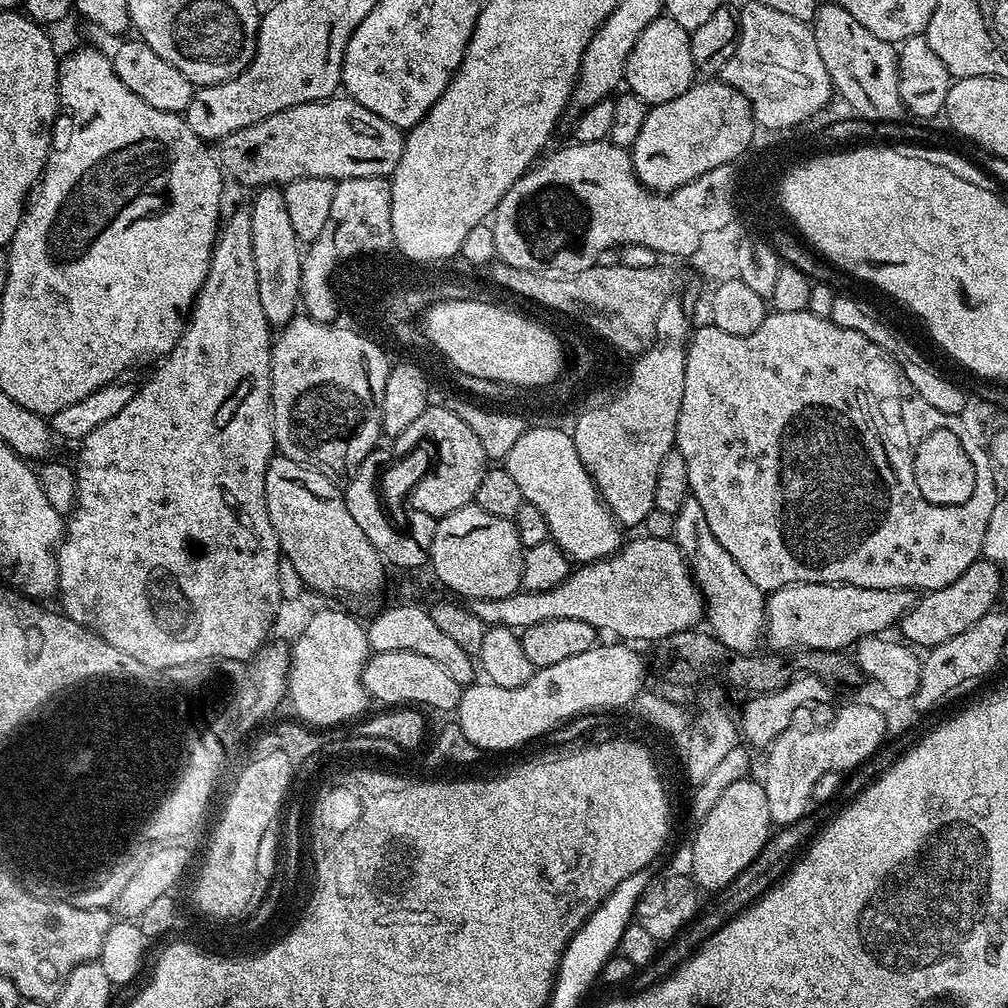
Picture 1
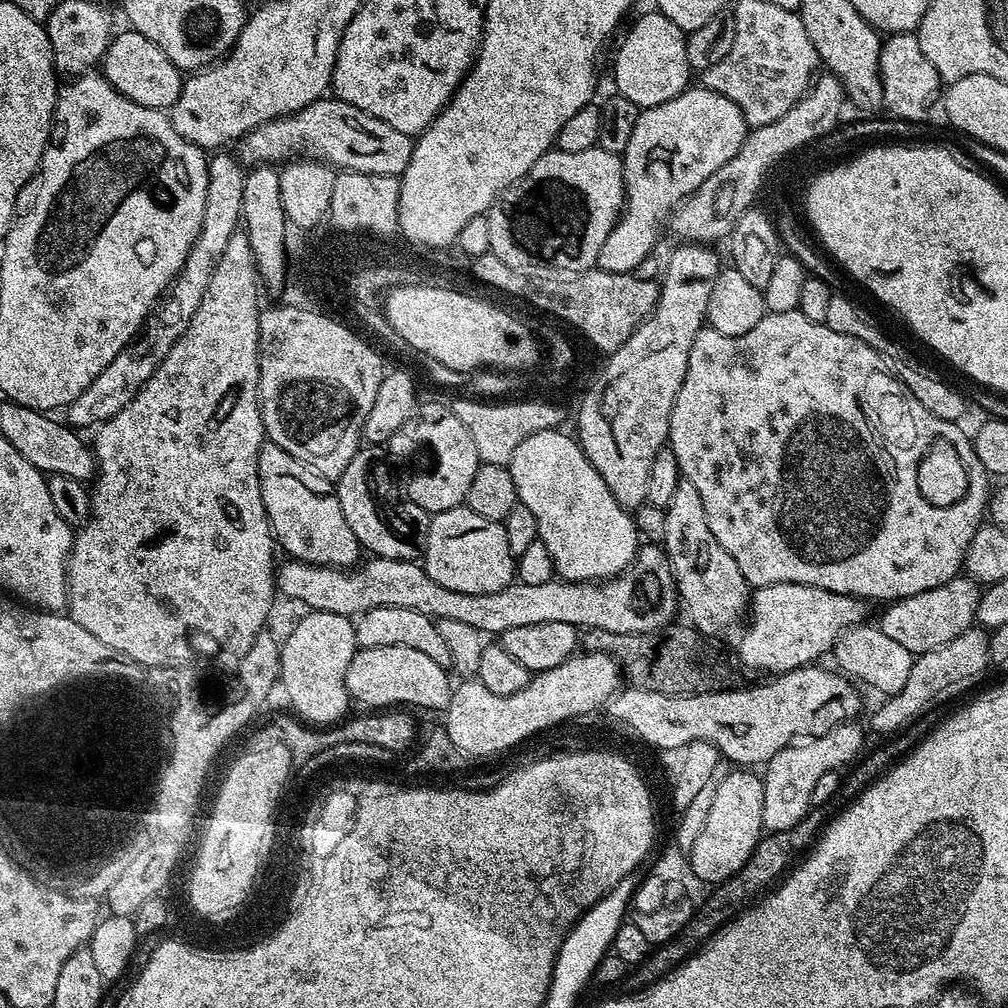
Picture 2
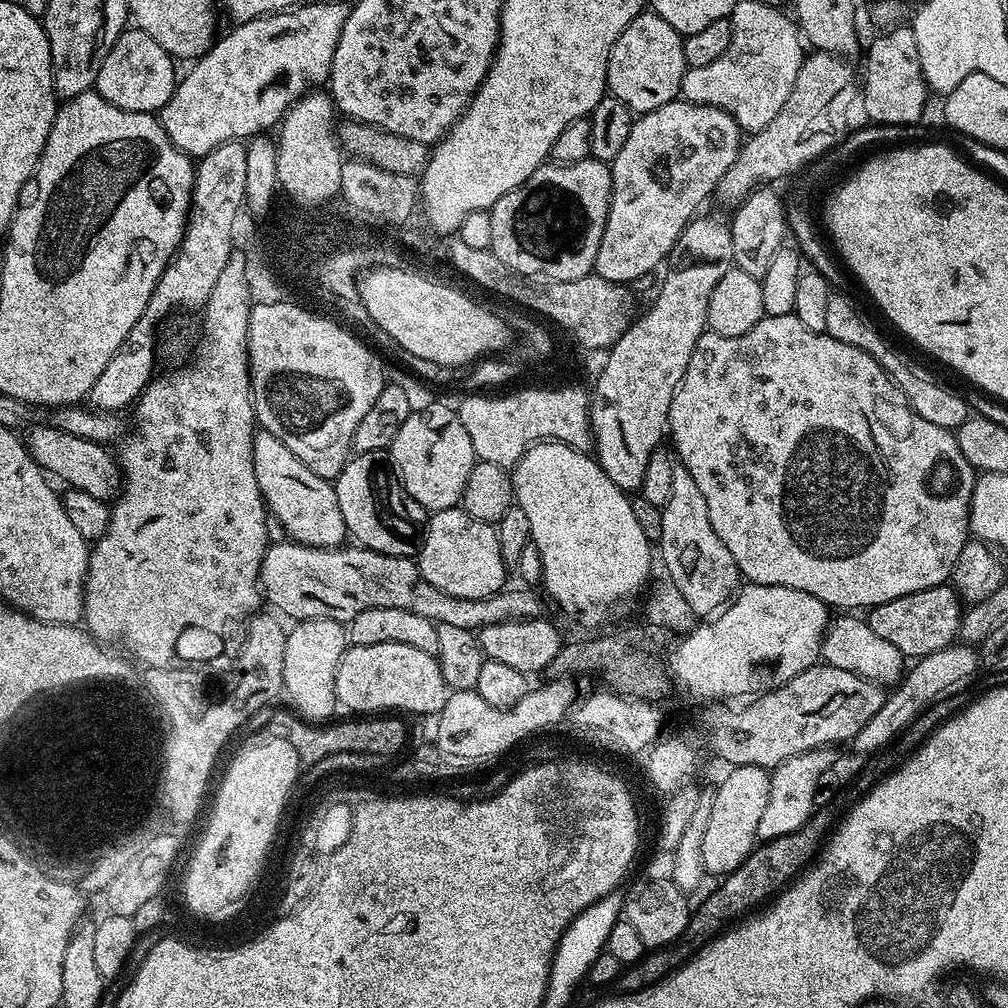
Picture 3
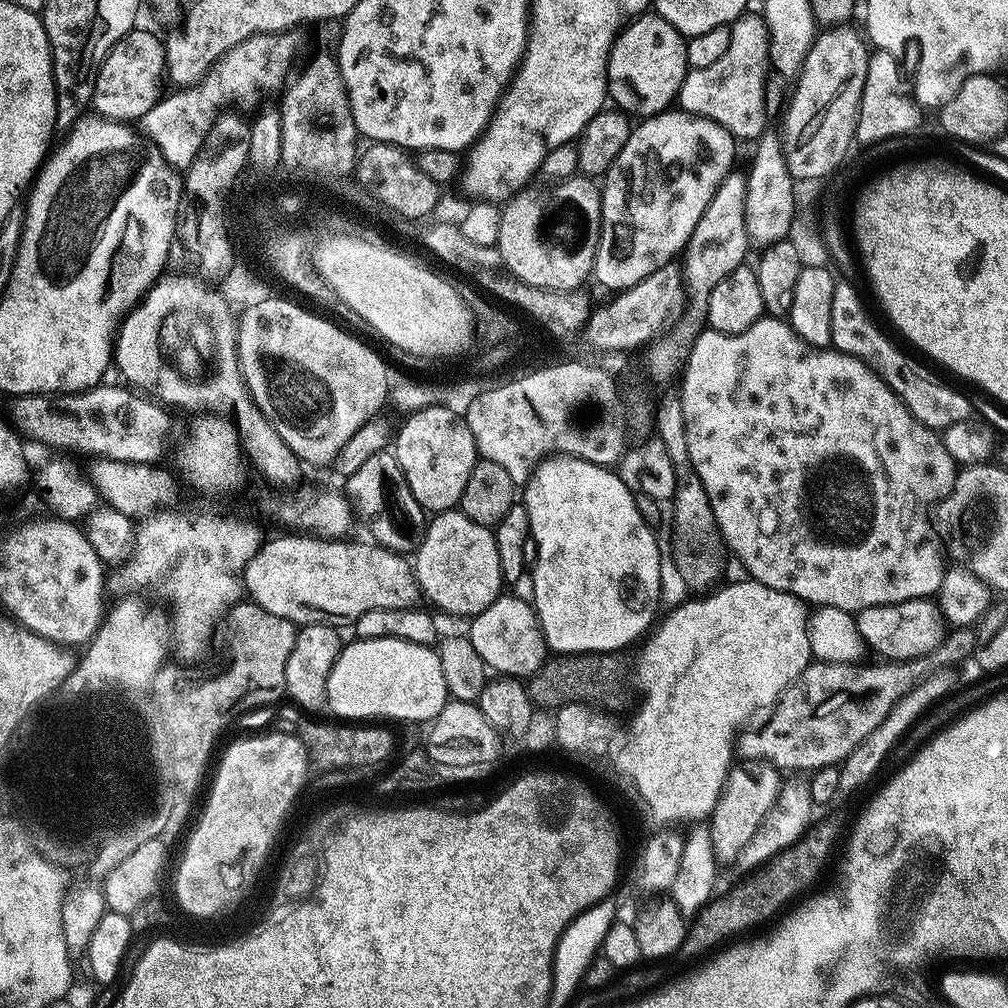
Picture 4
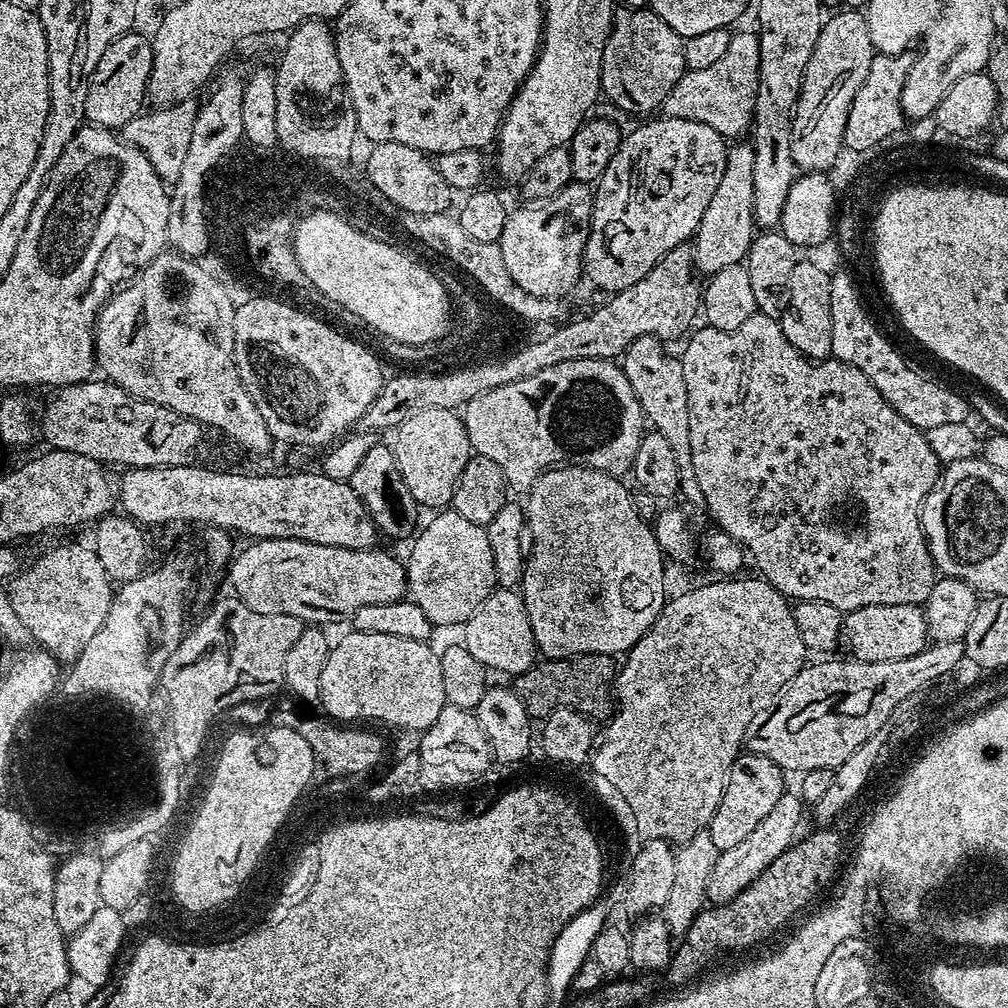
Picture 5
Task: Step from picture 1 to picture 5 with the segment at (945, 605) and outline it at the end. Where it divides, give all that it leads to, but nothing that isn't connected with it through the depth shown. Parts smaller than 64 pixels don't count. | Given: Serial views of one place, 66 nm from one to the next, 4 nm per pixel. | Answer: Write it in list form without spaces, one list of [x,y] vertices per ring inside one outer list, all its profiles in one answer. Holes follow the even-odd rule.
[[[919,604],[862,606],[843,617],[842,628],[846,633],[846,644],[848,640],[852,647],[851,655],[866,662],[910,658],[930,644],[928,622],[923,607]]]

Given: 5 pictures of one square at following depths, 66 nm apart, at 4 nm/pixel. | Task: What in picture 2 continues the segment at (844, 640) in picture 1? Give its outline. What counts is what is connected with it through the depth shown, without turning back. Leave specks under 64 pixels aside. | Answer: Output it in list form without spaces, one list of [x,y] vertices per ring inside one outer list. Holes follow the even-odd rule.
[[[782,582],[757,588],[750,596],[750,615],[747,617],[746,627],[739,633],[740,660],[746,667],[753,668],[756,672],[768,672],[764,674],[779,674],[795,668],[807,668],[813,662],[819,661],[816,659],[823,652],[831,653],[837,640],[849,628],[865,623],[867,616],[864,615],[867,614],[868,608],[869,605],[859,600],[857,596],[834,594],[818,586]]]

